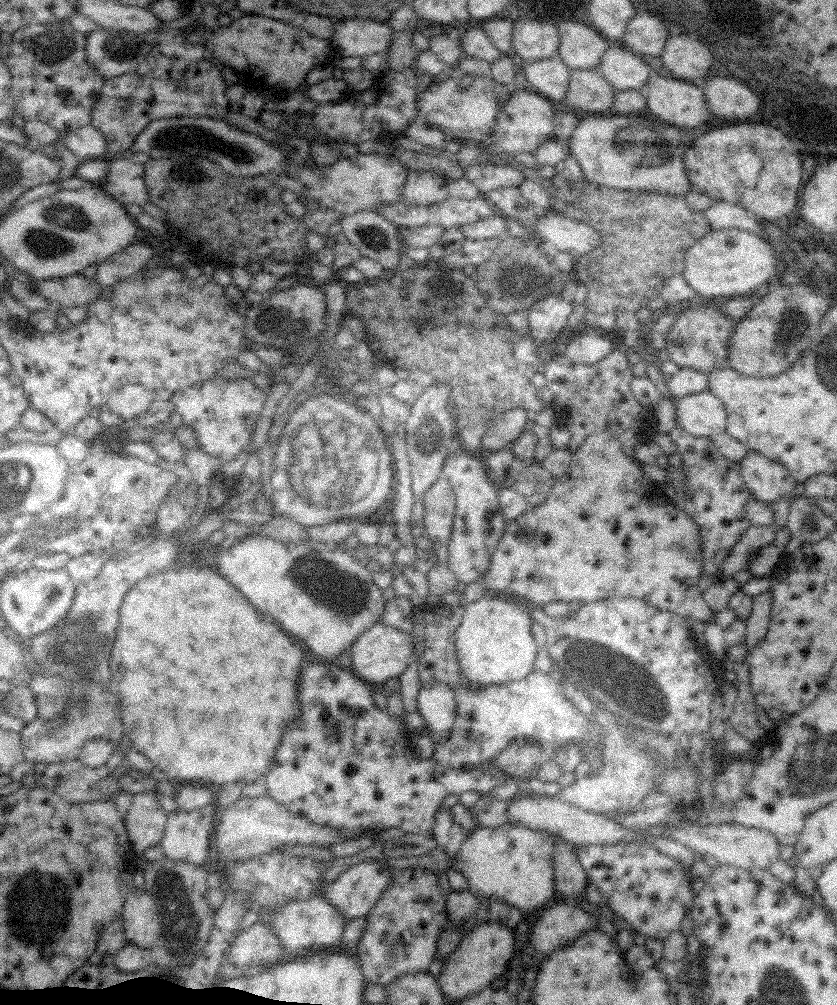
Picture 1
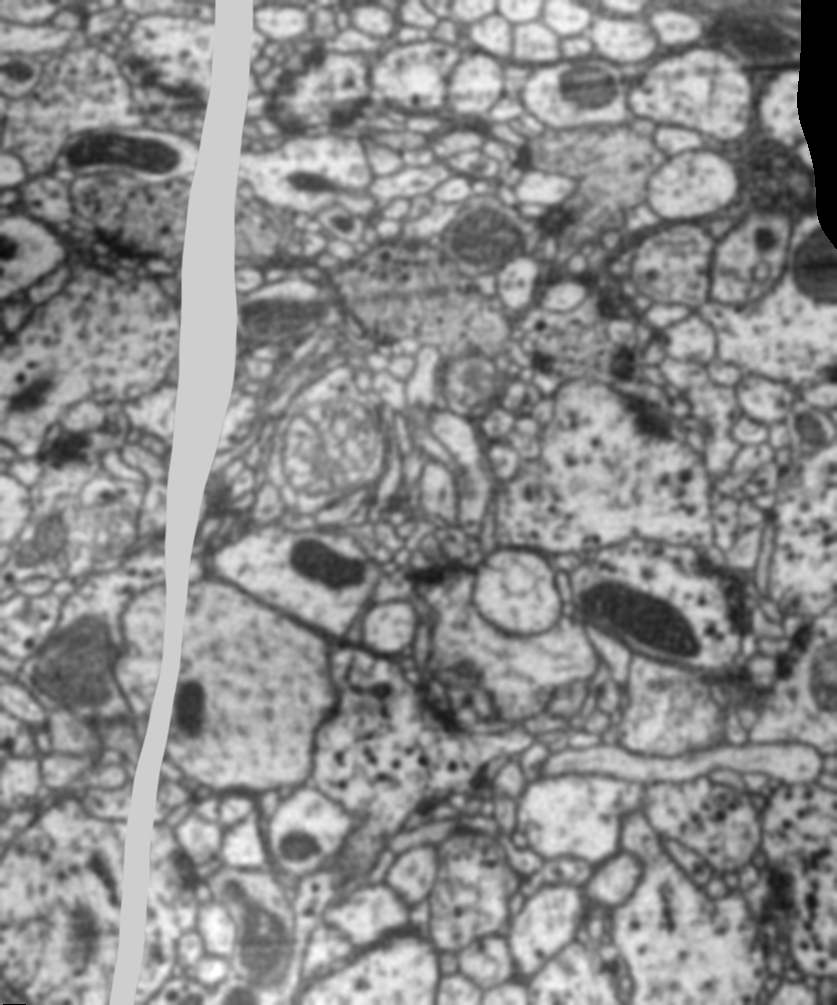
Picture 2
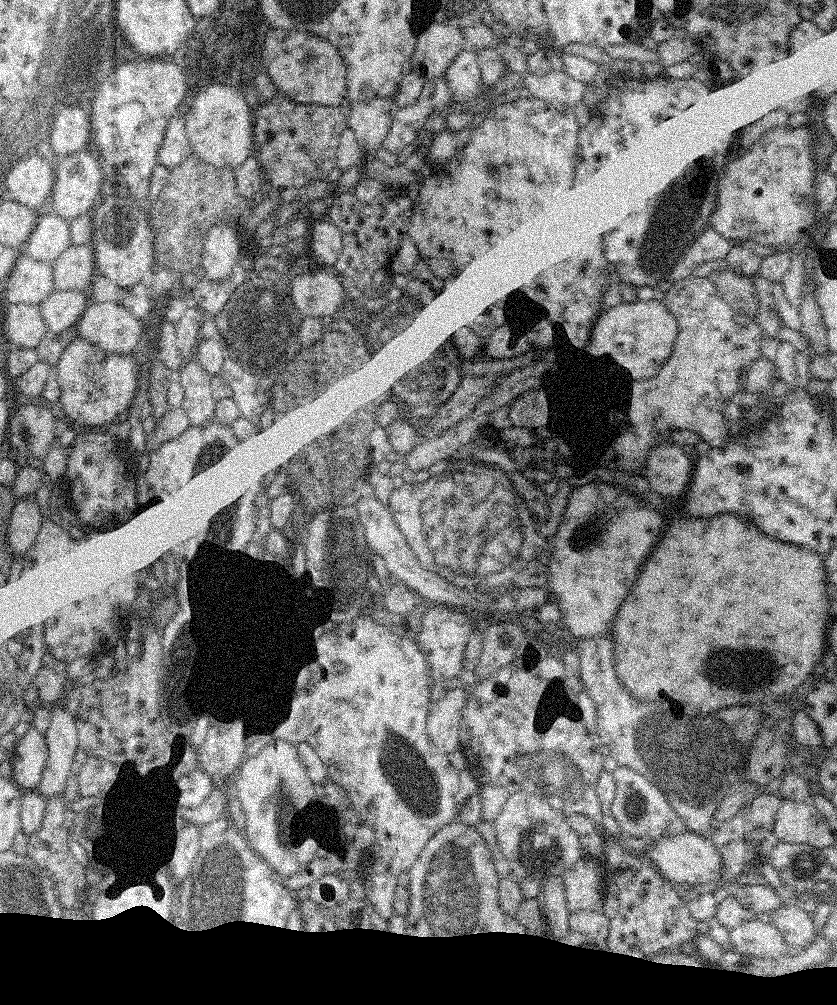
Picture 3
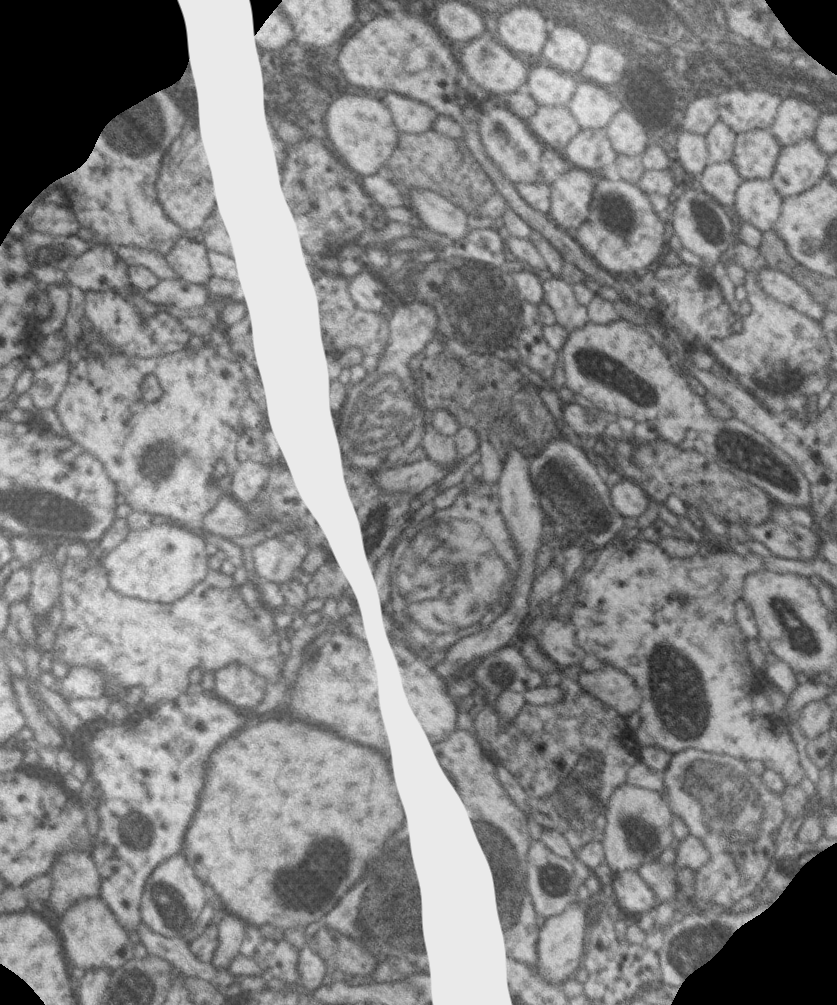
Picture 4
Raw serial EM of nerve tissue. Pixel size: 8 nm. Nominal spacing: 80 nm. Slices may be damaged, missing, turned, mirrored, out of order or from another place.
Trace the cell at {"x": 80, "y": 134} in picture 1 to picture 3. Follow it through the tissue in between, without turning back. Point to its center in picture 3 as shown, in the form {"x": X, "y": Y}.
{"x": 191, "y": 789}

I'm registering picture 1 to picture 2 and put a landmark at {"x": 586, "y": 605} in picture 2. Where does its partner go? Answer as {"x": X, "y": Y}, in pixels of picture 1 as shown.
{"x": 563, "y": 664}

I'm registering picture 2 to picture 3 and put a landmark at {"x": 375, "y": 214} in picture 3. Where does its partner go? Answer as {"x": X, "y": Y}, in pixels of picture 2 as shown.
{"x": 597, "y": 350}

